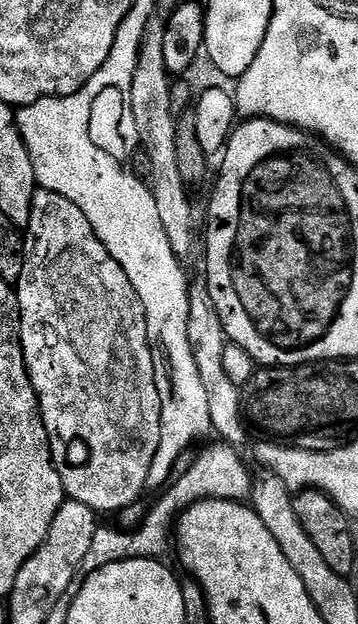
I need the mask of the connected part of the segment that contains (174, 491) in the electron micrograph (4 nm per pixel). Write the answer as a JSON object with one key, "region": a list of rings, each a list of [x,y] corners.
{"region":[[[216,441],[213,447],[206,448],[204,452],[200,451],[190,470],[177,483],[171,484],[163,492],[165,495],[153,507],[147,508],[145,519],[137,527],[125,530],[119,525],[97,526],[94,541],[90,541],[90,553],[86,553],[86,561],[82,561],[80,571],[91,573],[111,563],[127,559],[163,560],[168,546],[171,543],[173,546],[174,528],[177,526],[178,516],[187,507],[192,507],[203,499],[247,500],[252,494],[254,475],[248,472],[248,467],[240,454],[237,448],[223,441]]]}

